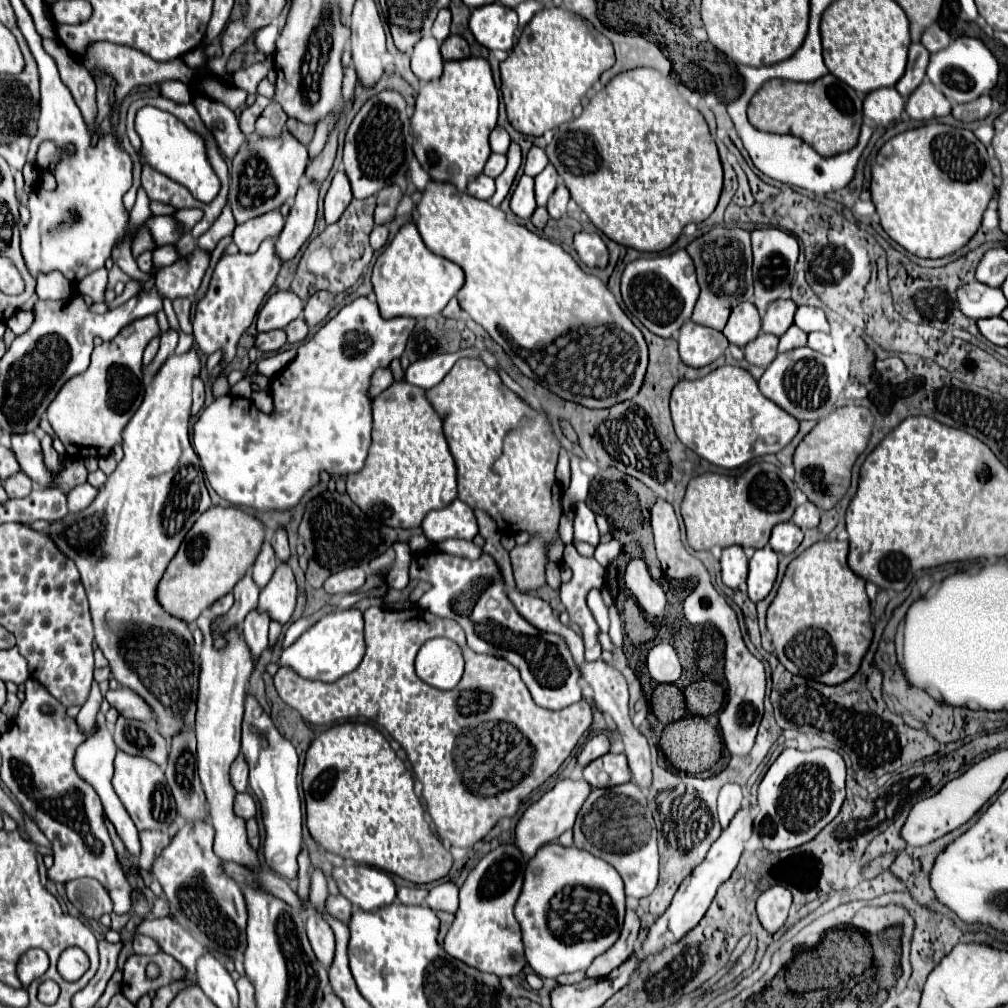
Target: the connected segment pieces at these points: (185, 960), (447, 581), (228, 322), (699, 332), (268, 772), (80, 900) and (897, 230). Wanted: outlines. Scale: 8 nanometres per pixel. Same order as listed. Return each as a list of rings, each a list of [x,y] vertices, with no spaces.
[[[164,917],[164,919],[146,919],[136,933],[150,935],[152,939],[156,937],[160,947],[176,957],[192,975],[196,973],[196,961],[206,953],[206,949],[174,919],[174,917]]]
[[[436,551],[418,553],[412,557],[410,577],[432,583],[432,589],[422,595],[422,609],[456,621],[464,629],[472,651],[502,657],[512,663],[520,671],[536,705],[544,709],[564,709],[582,699],[578,687],[580,675],[564,641],[558,635],[550,637],[540,633],[518,615],[514,605],[506,599],[502,575],[490,555],[484,553],[480,559],[470,561]]]
[[[274,237],[262,241],[260,249],[252,255],[244,255],[244,253],[222,255],[222,259],[214,267],[208,293],[196,307],[194,341],[204,353],[214,353],[214,351],[222,349],[224,365],[234,359],[240,335],[250,327],[260,305],[264,303],[266,293],[270,291],[270,287],[276,281],[282,261],[276,255],[274,241],[276,241]]]
[[[688,321],[680,329],[678,347],[680,357],[690,367],[706,367],[714,363],[728,347],[728,339],[710,327]]]
[[[248,695],[242,721],[242,753],[250,767],[248,785],[260,803],[264,823],[264,859],[272,871],[294,881],[298,875],[298,855],[302,851],[302,811],[298,795],[298,755],[294,745],[280,735],[268,713]]]
[[[90,877],[66,883],[66,893],[70,903],[88,919],[100,919],[102,913],[112,913],[112,899],[108,891]]]
[[[930,123],[892,137],[872,165],[872,201],[882,229],[908,253],[938,259],[962,249],[978,231],[994,195],[986,147],[970,129]]]

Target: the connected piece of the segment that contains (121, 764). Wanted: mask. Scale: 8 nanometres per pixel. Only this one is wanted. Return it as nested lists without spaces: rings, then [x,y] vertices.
[[[118,751],[116,759],[114,759],[112,785],[114,785],[118,799],[122,801],[124,809],[128,811],[128,815],[132,817],[132,821],[136,823],[136,827],[140,831],[148,831],[148,829],[150,831],[152,829],[166,831],[178,815],[174,797],[170,793],[170,787],[166,785],[164,771],[146,757],[134,757],[134,755],[128,755],[124,751]]]

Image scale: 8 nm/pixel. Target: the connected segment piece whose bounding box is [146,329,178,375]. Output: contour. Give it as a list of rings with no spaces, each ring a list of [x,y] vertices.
[[[168,329],[166,333],[162,333],[162,337],[160,337],[160,351],[158,351],[156,359],[146,367],[146,373],[154,375],[156,369],[160,369],[160,365],[162,365],[162,363],[172,355],[172,353],[174,353],[176,345],[178,345],[178,331]]]

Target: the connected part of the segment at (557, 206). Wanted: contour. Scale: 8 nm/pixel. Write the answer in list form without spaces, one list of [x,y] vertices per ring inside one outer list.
[[[560,183],[560,185],[556,187],[556,191],[552,193],[552,197],[548,199],[548,205],[546,205],[550,217],[552,217],[552,219],[560,219],[562,215],[566,215],[568,201],[570,201],[570,193],[568,193],[566,185]]]

